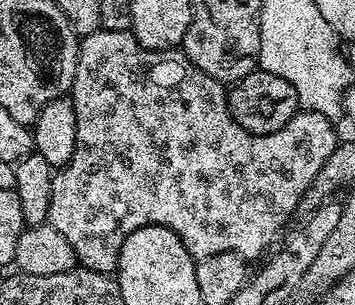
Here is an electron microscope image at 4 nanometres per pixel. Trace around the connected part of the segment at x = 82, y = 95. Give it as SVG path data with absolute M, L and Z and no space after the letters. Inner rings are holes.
M103 29L83 36L79 40L79 45L76 76L70 92L76 114L76 148L72 160L65 167L59 168L52 176L48 223L54 229L58 229L58 233L62 233L66 241L70 241L76 254L77 264L81 268L105 273L115 272L120 262L120 250L126 237L134 233L134 229L151 223L168 227L174 233L178 233L178 237L184 242L188 252L197 261L227 251L238 253L245 261L253 261L252 259L258 258L272 242L275 244L281 238L282 232L289 226L288 218L301 206L304 194L318 176L318 171L322 169L322 165L326 164L326 159L334 153L337 147L338 137L336 137L335 129L332 128L335 127L333 120L326 118L322 113L301 109L296 112L291 121L282 125L282 129L269 135L251 135L249 131L242 129L242 125L238 125L238 121L234 121L230 113L225 84L202 73L202 69L192 64L183 50L151 51L142 46L131 31Z

